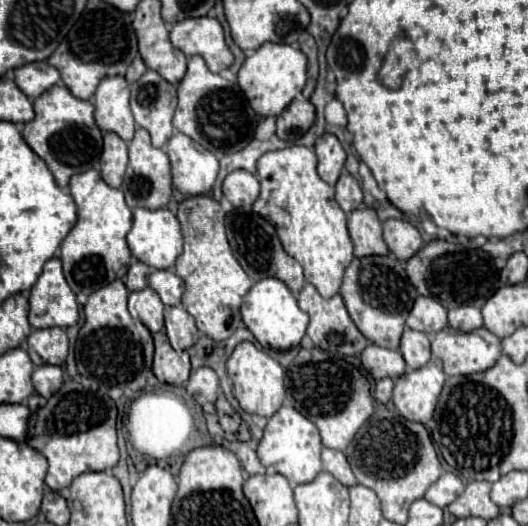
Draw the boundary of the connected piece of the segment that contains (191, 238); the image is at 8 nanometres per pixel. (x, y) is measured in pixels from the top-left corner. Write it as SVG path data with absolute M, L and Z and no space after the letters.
M191 196L179 204L177 220L183 228L185 250L177 258L175 272L185 280L183 308L195 318L201 334L213 340L227 340L241 326L241 298L253 286L253 280L241 270L225 236L225 212L211 196Z

